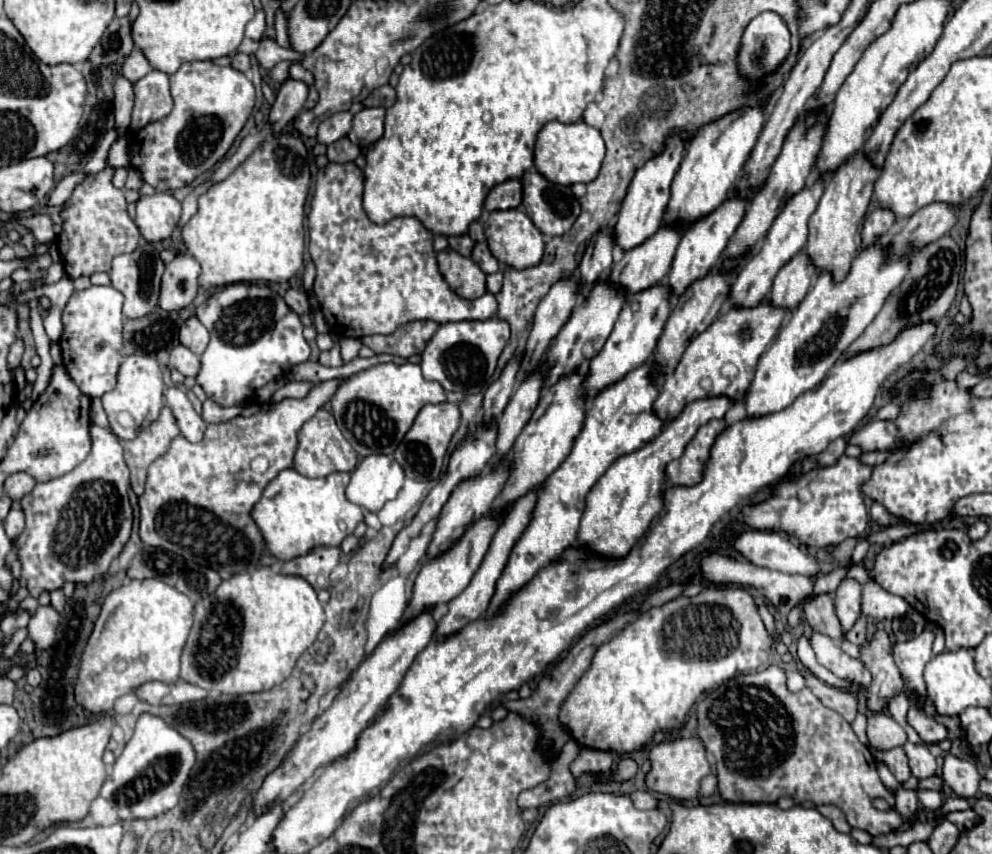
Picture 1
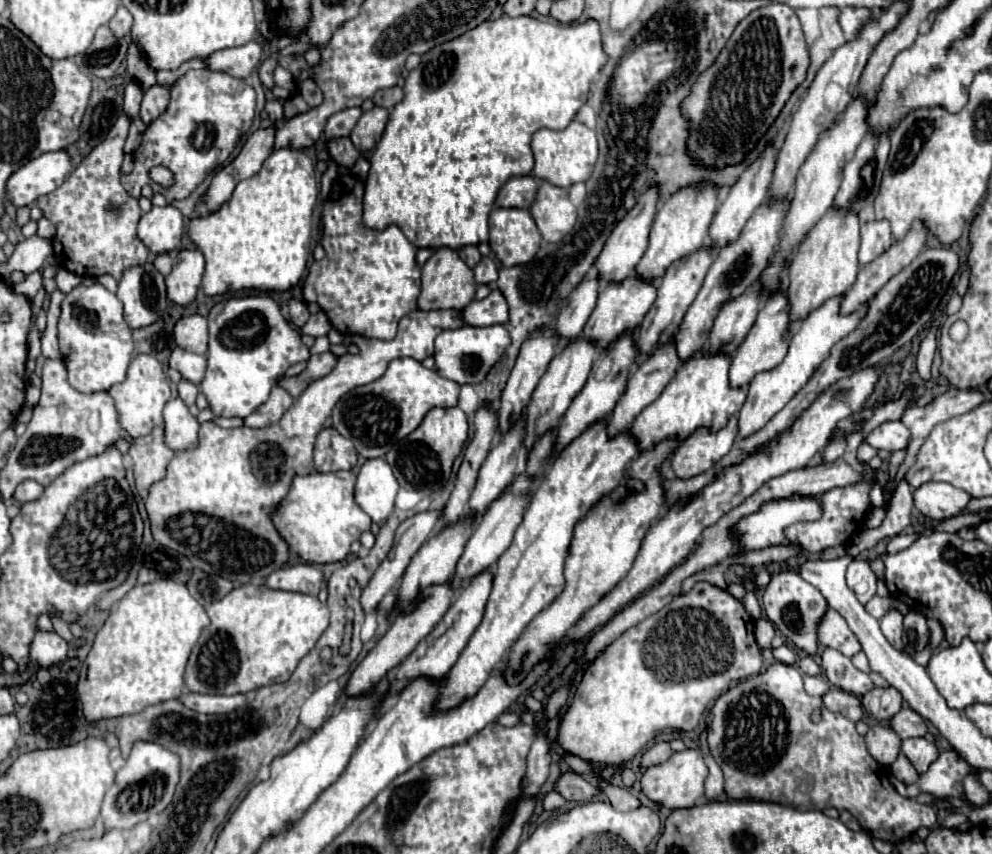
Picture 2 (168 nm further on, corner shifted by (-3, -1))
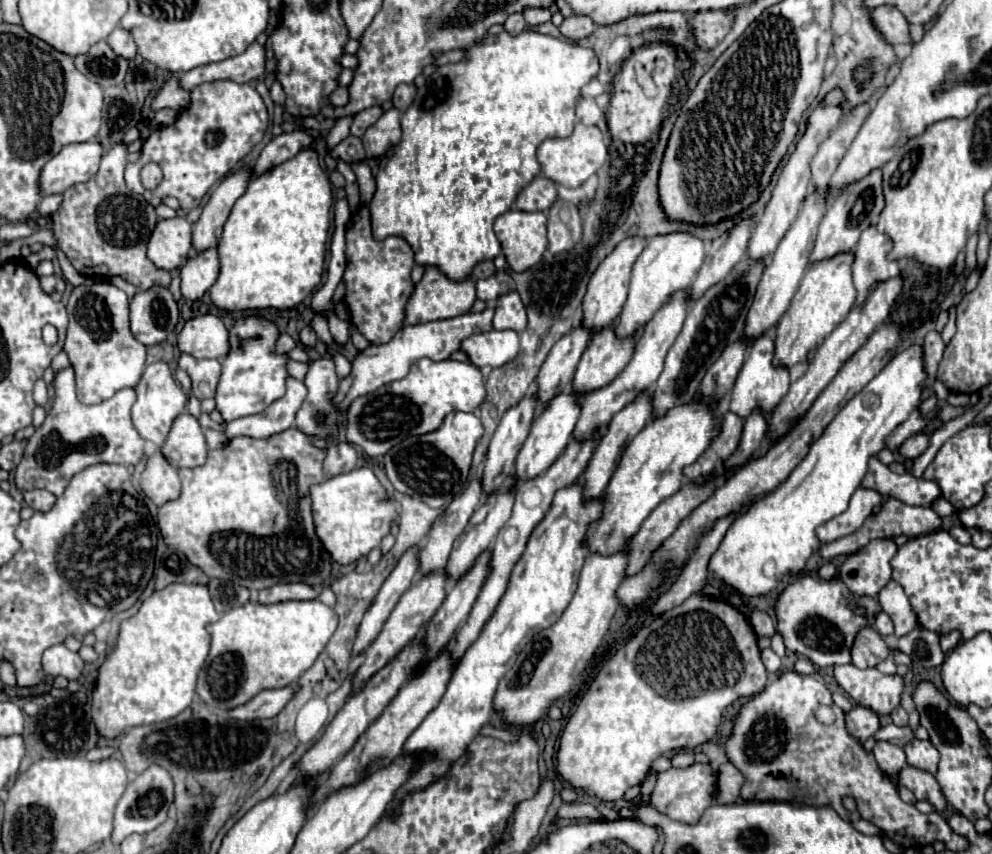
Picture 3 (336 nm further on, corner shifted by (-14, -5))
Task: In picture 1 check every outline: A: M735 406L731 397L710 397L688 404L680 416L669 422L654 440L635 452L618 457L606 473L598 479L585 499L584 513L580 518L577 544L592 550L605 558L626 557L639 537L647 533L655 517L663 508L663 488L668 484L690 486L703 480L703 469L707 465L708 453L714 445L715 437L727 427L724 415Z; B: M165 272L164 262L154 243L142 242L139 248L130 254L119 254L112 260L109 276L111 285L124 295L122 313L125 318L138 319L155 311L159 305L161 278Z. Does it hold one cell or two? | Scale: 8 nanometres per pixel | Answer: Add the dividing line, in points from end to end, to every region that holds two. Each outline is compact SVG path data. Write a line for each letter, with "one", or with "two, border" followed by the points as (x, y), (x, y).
A: two, border (722, 419), (712, 418), (704, 423), (682, 453), (666, 465), (669, 483)
B: one

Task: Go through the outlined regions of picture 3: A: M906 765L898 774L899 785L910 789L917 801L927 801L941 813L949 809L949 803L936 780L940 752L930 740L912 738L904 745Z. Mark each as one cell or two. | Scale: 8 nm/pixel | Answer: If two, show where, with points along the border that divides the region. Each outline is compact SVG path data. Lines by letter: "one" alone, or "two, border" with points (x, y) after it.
A: two, border (906, 764), (920, 768), (934, 774)

